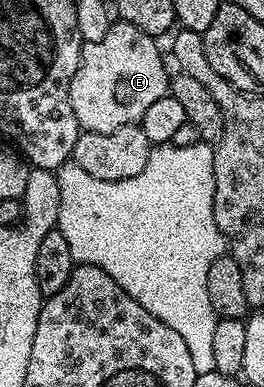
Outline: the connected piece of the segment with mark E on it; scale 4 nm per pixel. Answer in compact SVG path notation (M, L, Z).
M116 20L109 27L108 33L97 39L97 43L86 43L79 50L79 66L71 80L71 106L80 130L89 133L108 133L117 131L126 125L139 125L145 110L157 99L168 96L169 72L163 57L159 54L160 42L145 35L133 23Z

